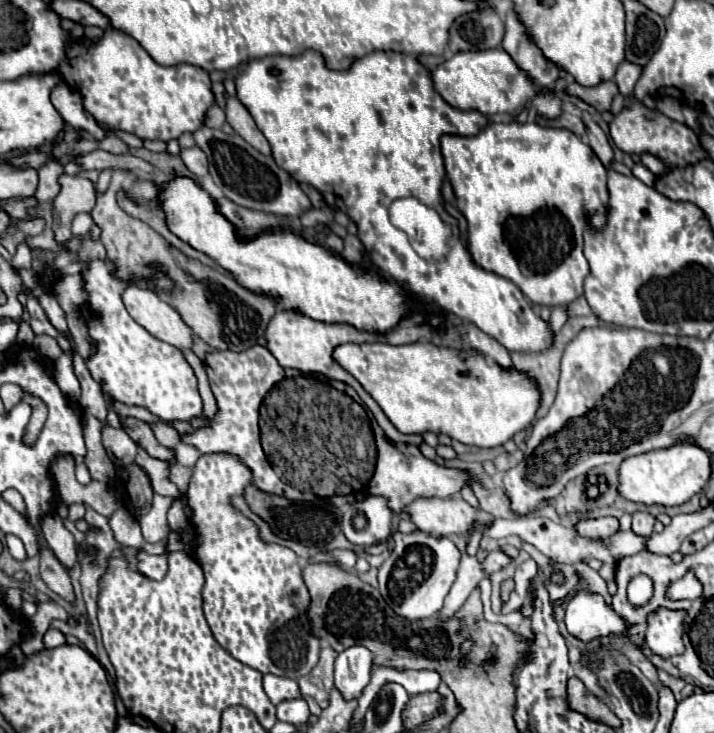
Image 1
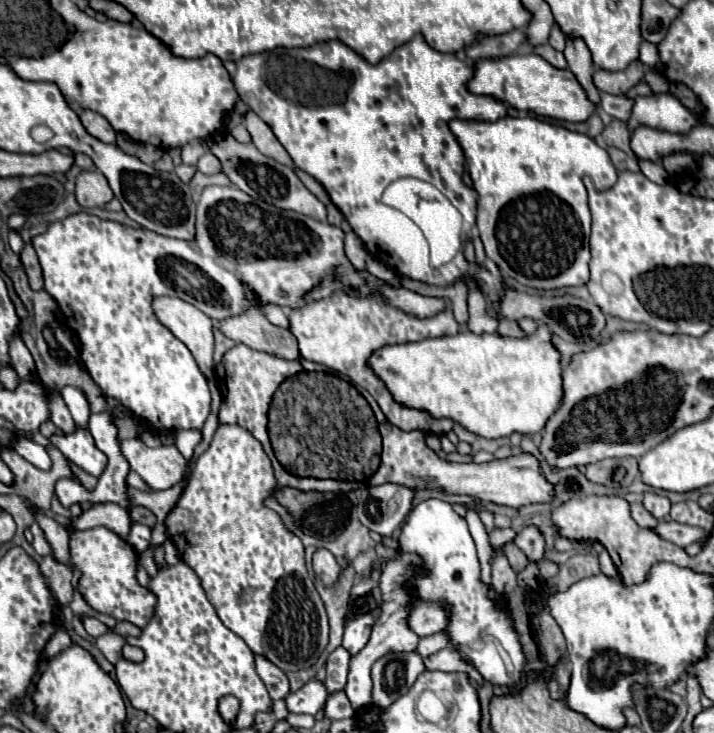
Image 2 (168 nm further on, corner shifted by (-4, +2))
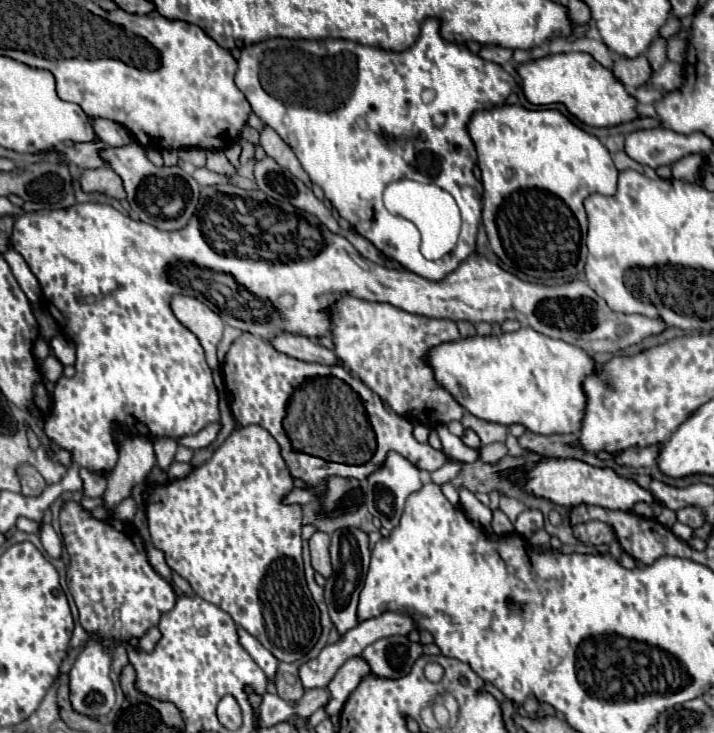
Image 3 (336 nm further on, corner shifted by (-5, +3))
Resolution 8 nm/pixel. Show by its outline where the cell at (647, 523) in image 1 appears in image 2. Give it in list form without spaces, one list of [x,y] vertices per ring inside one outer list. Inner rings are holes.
[[[645,492],[645,498],[643,498],[643,506],[659,520],[663,520],[667,514],[669,514],[669,508],[671,508],[671,502],[669,498],[665,496],[659,496],[655,492]]]

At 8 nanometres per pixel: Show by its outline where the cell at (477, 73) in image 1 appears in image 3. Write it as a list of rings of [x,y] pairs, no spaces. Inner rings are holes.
[[[562,53],[528,63],[516,65],[516,73],[522,81],[522,91],[532,105],[562,103],[578,121],[592,127],[612,127],[636,117],[636,99],[630,97],[624,85],[586,53]]]

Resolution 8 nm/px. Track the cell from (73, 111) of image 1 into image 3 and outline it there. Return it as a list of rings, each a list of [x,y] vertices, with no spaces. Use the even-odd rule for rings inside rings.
[[[94,119],[94,131],[100,139],[104,139],[106,145],[110,147],[122,147],[122,145],[128,145],[134,141],[134,137],[128,133],[126,137],[126,129],[120,125],[120,123],[114,123],[110,119]]]

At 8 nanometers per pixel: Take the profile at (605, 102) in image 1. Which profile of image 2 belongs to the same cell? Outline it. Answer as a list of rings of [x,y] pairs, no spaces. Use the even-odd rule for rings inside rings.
[[[635,60],[621,72],[611,72],[611,70],[597,68],[597,72],[593,74],[593,80],[595,80],[595,86],[603,92],[625,94],[639,80],[643,80],[643,76],[645,76],[645,64],[641,60]]]

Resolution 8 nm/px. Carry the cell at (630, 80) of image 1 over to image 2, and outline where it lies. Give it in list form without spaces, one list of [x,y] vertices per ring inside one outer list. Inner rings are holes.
[[[643,42],[643,44],[641,44],[639,60],[643,60],[643,64],[645,64],[645,66],[655,66],[655,64],[659,62],[659,50],[657,50],[657,44]]]

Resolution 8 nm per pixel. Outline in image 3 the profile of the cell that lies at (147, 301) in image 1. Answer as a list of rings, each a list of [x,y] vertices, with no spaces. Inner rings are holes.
[[[174,295],[170,307],[176,319],[198,337],[200,345],[204,347],[208,367],[216,369],[218,367],[217,345],[224,331],[224,323],[220,315],[214,313],[202,301],[188,295]]]

